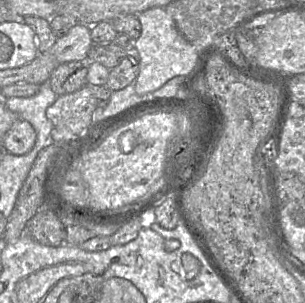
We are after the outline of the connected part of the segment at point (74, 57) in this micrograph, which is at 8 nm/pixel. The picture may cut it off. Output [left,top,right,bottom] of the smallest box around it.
[43,24,92,64]

